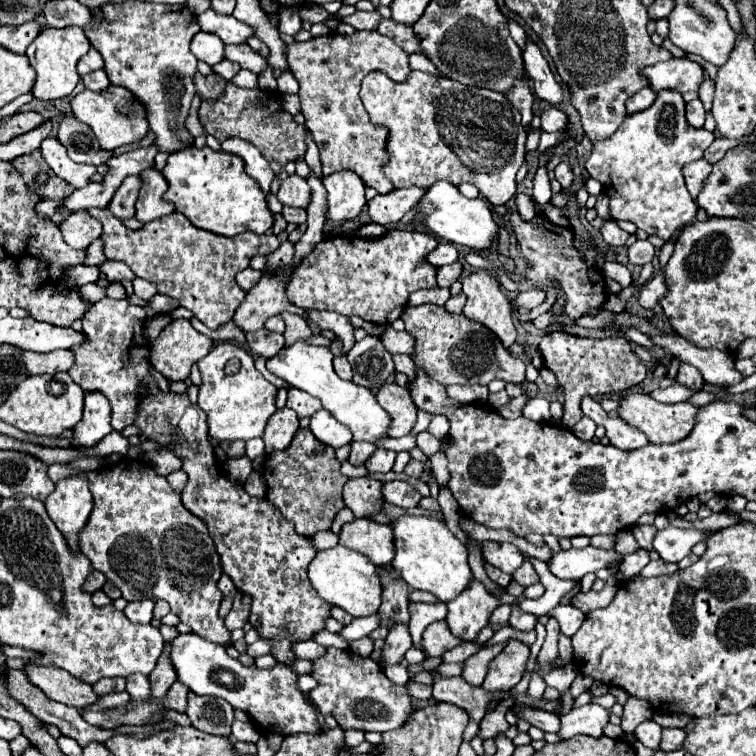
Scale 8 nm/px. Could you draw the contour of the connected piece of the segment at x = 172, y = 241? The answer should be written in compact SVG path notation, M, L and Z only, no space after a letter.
M90 208L88 212L102 222L100 238L104 240L104 254L108 260L124 260L124 264L130 266L130 270L138 278L154 282L160 294L176 298L212 330L230 322L236 308L246 298L246 292L238 288L234 280L236 272L248 268L254 256L274 252L280 246L280 240L274 234L266 236L242 232L240 236L226 238L194 228L192 222L180 212L172 212L164 218L152 220L140 230L124 228L122 222L106 208Z

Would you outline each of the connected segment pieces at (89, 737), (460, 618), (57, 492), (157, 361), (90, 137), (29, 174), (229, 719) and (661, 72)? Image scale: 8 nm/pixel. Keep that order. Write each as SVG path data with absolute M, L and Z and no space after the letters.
M6 670L6 684L8 684L8 690L12 692L12 696L20 702L20 704L24 704L34 716L38 716L40 720L44 720L46 724L52 724L52 726L58 726L60 728L60 732L64 734L64 736L68 736L68 738L72 738L72 740L76 740L82 748L84 748L84 744L90 744L90 742L106 742L110 736L114 736L114 734L129 734L134 735L138 739L144 739L148 737L148 732L151 731L156 725L160 724L158 722L154 725L146 725L146 726L120 726L118 730L102 730L102 728L96 728L96 726L90 726L84 718L82 718L82 714L80 714L80 710L76 710L76 708L72 708L72 706L64 706L64 704L58 704L58 702L54 702L54 700L50 700L40 688L36 688L36 686L32 686L30 682L28 682L28 678L26 678L26 674L22 672L22 670Z
M472 580L470 588L466 588L462 594L458 594L452 602L448 602L448 616L446 624L450 632L460 638L462 642L472 642L480 634L482 628L488 626L490 614L502 604L520 602L524 595L516 598L506 593L501 598L488 594L484 584L480 580Z
M84 476L64 478L56 482L54 492L46 498L46 510L52 522L68 540L72 552L78 552L78 534L92 512L92 494Z
M174 320L152 342L150 362L168 380L186 380L192 364L204 358L214 342L198 334L188 320Z
M68 116L60 122L58 140L66 146L68 156L80 164L100 166L106 164L106 160L112 156L112 152L100 148L94 132L74 116Z
M40 150L26 154L26 156L18 156L12 164L22 174L28 188L32 188L34 192L38 192L46 198L64 198L76 190L76 188L72 188L72 184L64 184L64 180L60 180L52 172L52 168L42 158Z
M188 694L186 714L194 728L208 732L212 736L230 738L230 728L234 724L234 708L220 698Z
M688 58L678 60L666 60L658 62L654 66L646 66L642 70L642 76L648 80L648 86L658 92L658 90L676 90L676 92L688 92L688 90L698 90L702 84L702 68L698 62L692 62Z

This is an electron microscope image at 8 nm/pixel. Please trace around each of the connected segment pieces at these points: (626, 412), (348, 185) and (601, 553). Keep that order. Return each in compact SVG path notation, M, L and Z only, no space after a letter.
M628 394L628 396L620 398L618 414L628 424L640 428L648 436L648 440L652 444L672 444L672 442L684 440L688 436L688 432L694 428L694 420L696 420L696 412L698 410L700 408L698 406L692 406L690 402L660 404L654 398L650 398L648 394Z
M342 170L324 176L324 188L328 192L328 216L330 222L344 222L356 218L364 204L364 182L350 170Z
M570 548L554 554L548 560L548 570L560 580L580 580L588 572L596 572L614 562L620 554L616 550L600 550L600 548Z

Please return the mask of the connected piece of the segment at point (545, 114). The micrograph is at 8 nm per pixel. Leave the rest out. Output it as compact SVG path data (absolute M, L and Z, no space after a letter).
M546 108L546 110L542 110L540 112L540 120L542 120L540 128L544 132L560 132L568 124L568 116L564 112L560 112L558 108Z

